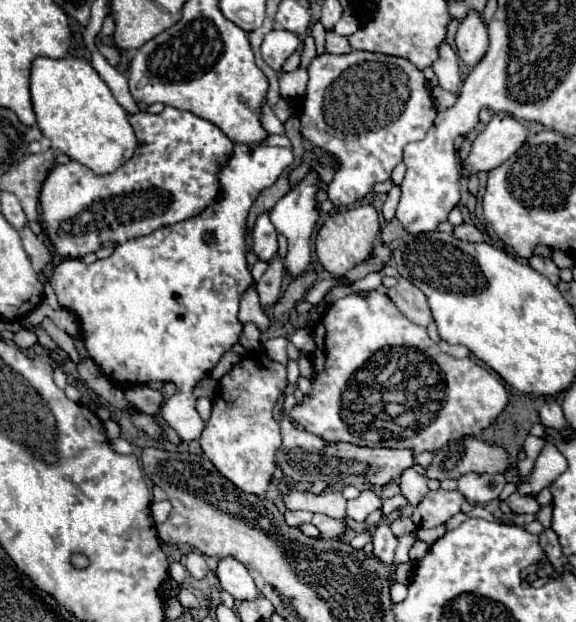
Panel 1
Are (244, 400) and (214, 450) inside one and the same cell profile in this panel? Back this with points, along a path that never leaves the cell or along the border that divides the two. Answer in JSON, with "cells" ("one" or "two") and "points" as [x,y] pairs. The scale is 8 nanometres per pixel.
{"cells":"one","points":[[221,449]]}

